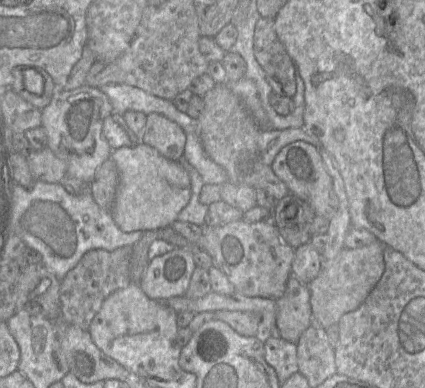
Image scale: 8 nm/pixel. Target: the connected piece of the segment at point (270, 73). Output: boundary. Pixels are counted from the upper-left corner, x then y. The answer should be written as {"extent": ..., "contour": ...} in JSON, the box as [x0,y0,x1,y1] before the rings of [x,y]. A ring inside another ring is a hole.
{"extent":[254,17,296,98],"contour":[[[261,17],[257,21],[254,55],[273,93],[292,98],[296,93],[296,66],[276,34],[274,20]]]}

